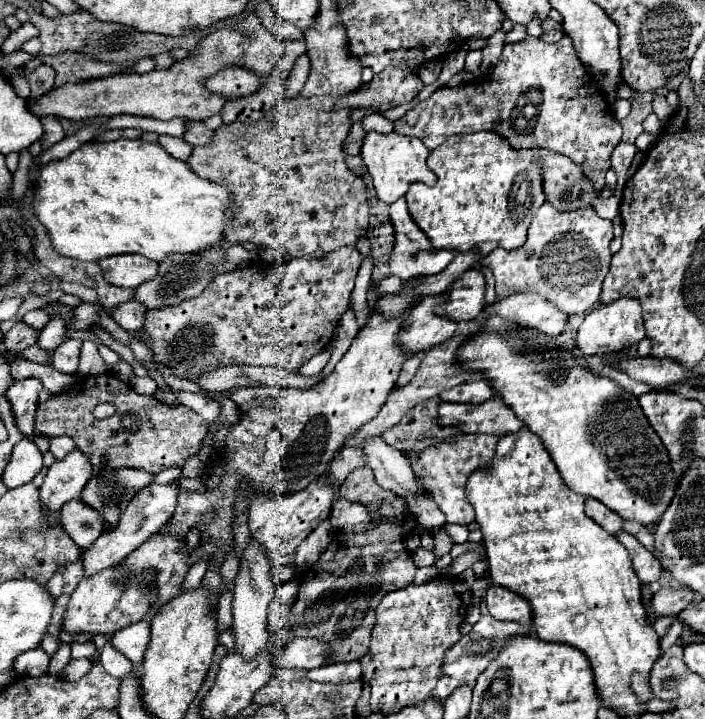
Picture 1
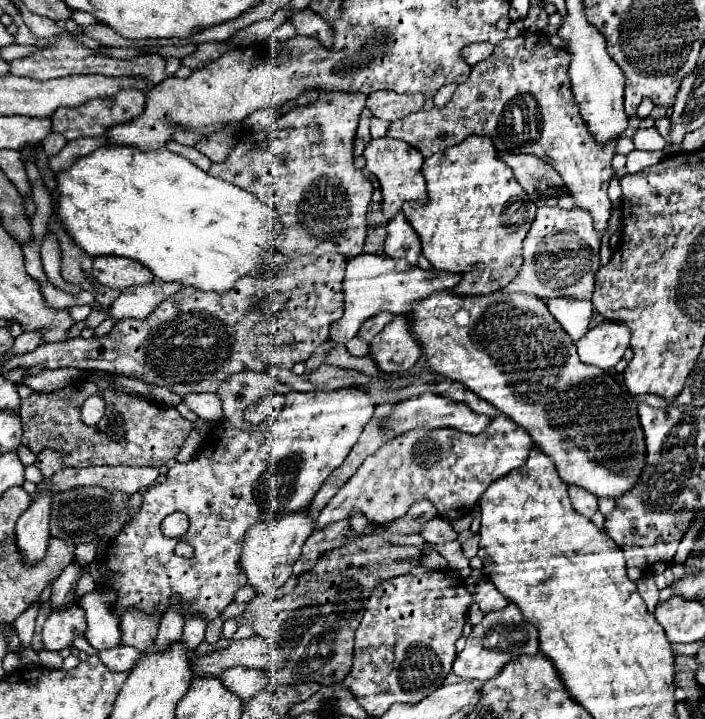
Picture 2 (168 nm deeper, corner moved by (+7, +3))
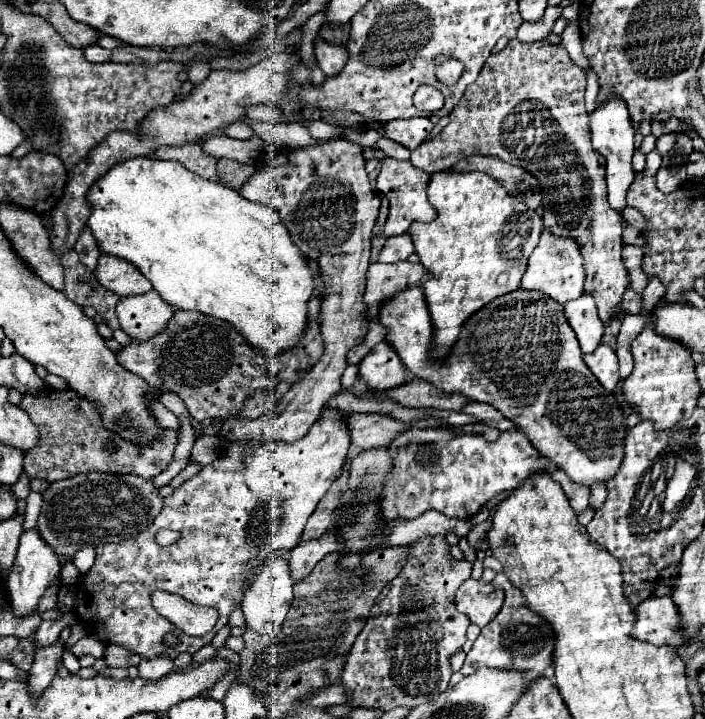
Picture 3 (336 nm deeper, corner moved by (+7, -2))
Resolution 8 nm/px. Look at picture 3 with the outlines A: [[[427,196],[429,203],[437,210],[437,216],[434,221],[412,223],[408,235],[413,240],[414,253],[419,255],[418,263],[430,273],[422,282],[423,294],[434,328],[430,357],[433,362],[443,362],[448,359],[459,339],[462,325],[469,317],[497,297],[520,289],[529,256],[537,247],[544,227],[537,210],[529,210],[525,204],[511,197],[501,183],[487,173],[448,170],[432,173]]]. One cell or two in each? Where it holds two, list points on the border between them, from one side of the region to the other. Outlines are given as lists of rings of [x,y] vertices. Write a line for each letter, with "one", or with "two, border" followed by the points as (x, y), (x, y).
A: one

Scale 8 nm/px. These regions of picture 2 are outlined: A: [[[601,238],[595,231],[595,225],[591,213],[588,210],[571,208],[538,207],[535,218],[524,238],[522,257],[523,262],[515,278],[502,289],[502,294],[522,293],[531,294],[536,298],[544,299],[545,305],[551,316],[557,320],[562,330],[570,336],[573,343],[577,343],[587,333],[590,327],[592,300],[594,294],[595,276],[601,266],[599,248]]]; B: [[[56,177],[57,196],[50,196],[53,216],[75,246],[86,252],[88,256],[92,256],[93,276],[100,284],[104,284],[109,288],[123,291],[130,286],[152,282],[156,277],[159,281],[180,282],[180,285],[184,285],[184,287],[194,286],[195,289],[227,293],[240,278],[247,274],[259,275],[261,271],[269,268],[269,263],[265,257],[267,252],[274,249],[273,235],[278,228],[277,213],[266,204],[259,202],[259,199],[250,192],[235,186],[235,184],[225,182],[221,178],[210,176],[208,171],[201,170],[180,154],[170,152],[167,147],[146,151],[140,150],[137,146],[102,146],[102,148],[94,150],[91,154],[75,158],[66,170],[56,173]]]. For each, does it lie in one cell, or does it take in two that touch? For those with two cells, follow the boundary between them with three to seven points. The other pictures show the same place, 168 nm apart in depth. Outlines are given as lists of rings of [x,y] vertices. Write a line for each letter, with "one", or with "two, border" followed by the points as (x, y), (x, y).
A: two, border (544, 299), (568, 296), (589, 301)
B: two, border (93, 258), (96, 255), (130, 257), (140, 261), (155, 276)

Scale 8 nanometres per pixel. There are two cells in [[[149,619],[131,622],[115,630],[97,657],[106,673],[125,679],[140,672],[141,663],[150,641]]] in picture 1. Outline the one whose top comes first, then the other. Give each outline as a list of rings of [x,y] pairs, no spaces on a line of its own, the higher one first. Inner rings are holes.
[[[149,619],[138,622],[131,622],[122,628],[115,630],[108,637],[111,648],[122,653],[127,660],[134,663],[135,672],[141,670],[141,663],[150,641],[150,623]]]
[[[107,642],[103,648],[97,657],[104,670],[106,670],[106,673],[118,679],[125,679],[125,677],[136,673],[134,663],[127,660],[122,653],[111,648],[111,643]]]

